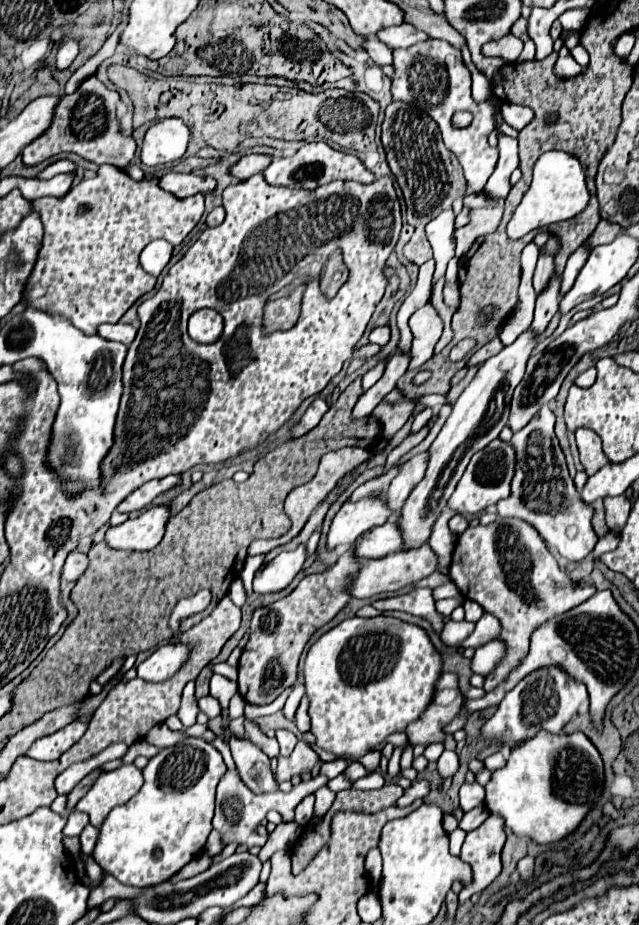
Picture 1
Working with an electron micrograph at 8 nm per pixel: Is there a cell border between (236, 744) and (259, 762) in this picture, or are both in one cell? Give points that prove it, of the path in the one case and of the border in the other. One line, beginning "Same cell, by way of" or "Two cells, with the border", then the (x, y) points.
Same cell, by way of (259, 760)

